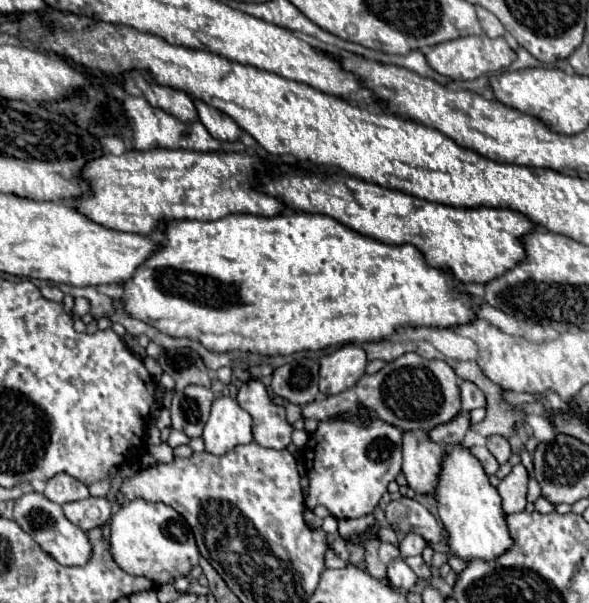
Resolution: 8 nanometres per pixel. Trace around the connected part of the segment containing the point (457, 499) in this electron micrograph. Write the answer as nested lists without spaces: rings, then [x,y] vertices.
[[[453,445],[445,449],[441,461],[441,473],[435,487],[435,499],[439,517],[445,523],[449,535],[449,549],[463,561],[471,559],[495,559],[511,547],[511,537],[505,525],[505,513],[501,509],[501,497],[489,483],[489,477],[481,461],[465,447]]]

